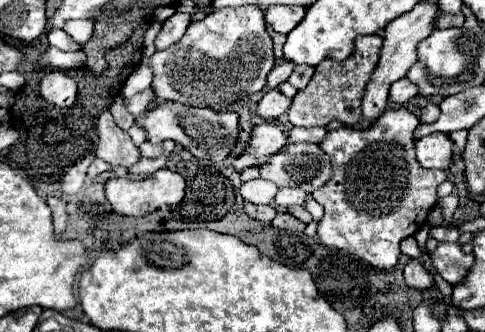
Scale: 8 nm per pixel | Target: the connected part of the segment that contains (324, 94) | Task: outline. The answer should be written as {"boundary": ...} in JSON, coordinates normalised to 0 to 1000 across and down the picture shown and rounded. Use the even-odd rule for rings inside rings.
{"boundary":[[[742,108],[730,127],[730,157],[709,181],[668,181],[660,199],[652,199],[652,217],[639,241],[639,253],[610,283],[602,301],[602,319],[594,331],[594,361],[602,380],[672,380],[685,361],[701,361],[705,373],[722,380],[742,367],[742,295],[751,283],[751,259],[775,205],[779,163],[784,163],[788,114],[784,108]]]}

